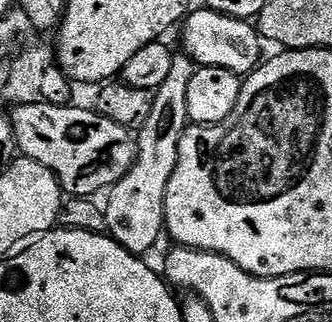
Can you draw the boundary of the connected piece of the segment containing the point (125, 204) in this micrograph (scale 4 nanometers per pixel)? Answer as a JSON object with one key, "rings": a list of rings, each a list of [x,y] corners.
{"rings":[[[175,53],[173,68],[165,83],[154,92],[153,115],[137,131],[135,166],[122,179],[111,186],[106,194],[106,232],[118,245],[136,255],[147,255],[165,233],[165,195],[169,179],[177,167],[181,135],[189,128],[189,82],[197,66],[186,53]]]}

